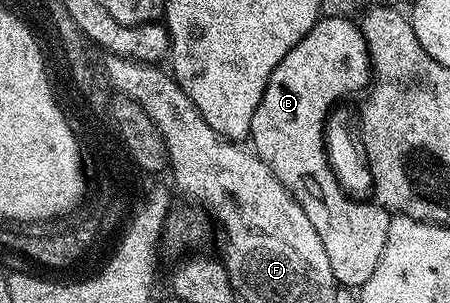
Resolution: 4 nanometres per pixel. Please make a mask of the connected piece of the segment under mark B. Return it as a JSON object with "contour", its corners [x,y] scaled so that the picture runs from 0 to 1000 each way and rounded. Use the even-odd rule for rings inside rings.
{"contour":[[[711,53],[707,76],[647,158],[642,182],[633,182],[633,195],[616,208],[602,267],[589,287],[580,340],[571,340],[571,366],[562,366],[553,465],[571,515],[602,554],[607,578],[616,578],[616,591],[647,634],[651,657],[660,657],[669,696],[687,710],[687,736],[696,736],[713,805],[722,812],[722,842],[731,842],[731,881],[740,881],[747,931],[762,947],[804,947],[838,884],[847,828],[856,828],[856,789],[864,776],[871,706],[840,670],[791,657],[773,637],[742,571],[727,512],[720,416],[729,376],[753,333],[751,320],[789,307],[796,294],[813,297],[829,251],[824,185],[804,92],[791,73],[787,83],[780,66],[778,53]]]}

